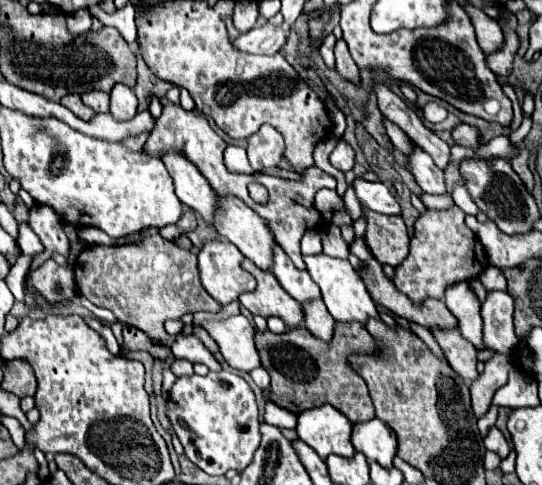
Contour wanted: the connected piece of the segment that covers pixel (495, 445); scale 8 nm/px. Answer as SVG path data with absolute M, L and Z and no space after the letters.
M496 425L488 429L488 433L486 433L486 437L484 437L484 445L486 445L486 449L490 449L490 451L498 453L500 457L506 457L506 455L508 455L508 451L510 451L508 441L504 439L502 431L500 431Z

